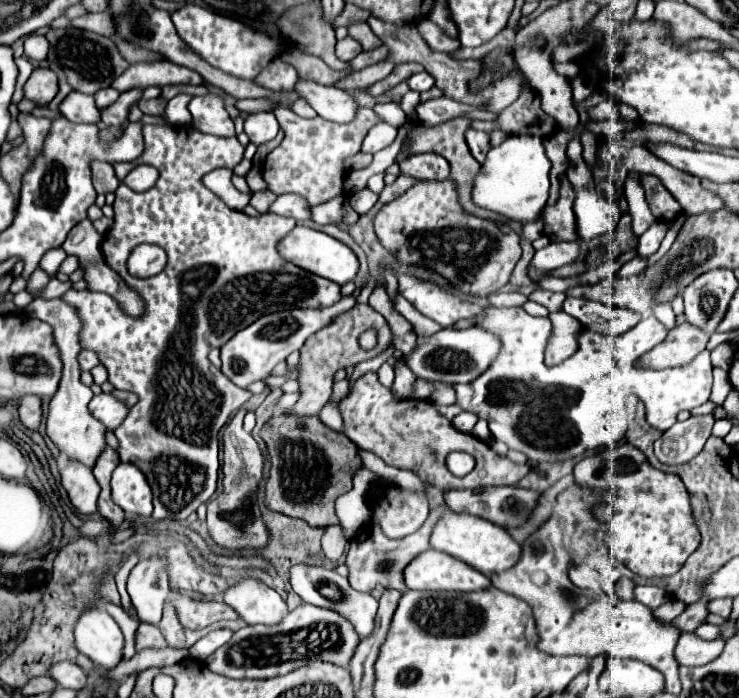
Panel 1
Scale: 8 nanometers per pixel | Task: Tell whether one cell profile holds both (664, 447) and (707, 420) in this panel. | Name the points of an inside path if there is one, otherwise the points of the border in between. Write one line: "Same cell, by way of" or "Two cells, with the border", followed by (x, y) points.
Same cell, by way of (666, 436)

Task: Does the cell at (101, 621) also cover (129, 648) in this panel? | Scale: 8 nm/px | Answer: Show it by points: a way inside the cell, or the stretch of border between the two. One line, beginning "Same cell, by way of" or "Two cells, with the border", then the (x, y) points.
Two cells, with the border (102, 606), (106, 610), (106, 612), (108, 612), (108, 614), (117, 622), (118, 626), (121, 628), (123, 632), (125, 639), (123, 659)

